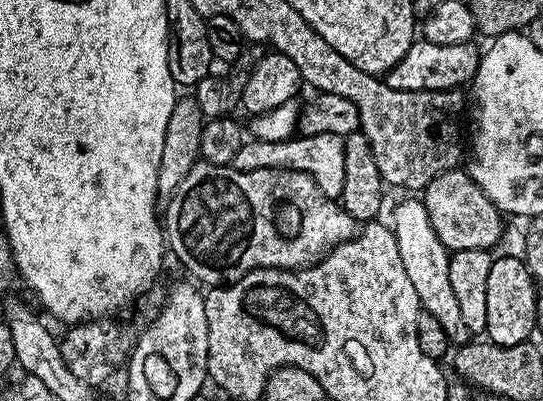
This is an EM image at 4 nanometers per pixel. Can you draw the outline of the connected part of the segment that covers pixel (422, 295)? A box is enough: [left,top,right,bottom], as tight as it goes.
[395,196,471,344]

